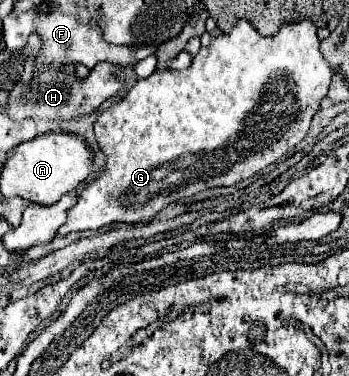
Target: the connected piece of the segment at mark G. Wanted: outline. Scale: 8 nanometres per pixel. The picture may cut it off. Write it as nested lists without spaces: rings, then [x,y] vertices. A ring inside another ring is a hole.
[[[237,21],[231,33],[219,35],[207,49],[201,47],[193,57],[191,69],[155,71],[151,77],[137,81],[121,103],[99,113],[95,137],[107,157],[105,171],[81,191],[77,205],[67,211],[67,221],[57,235],[97,231],[111,223],[145,223],[181,197],[213,187],[229,187],[253,177],[307,135],[309,123],[327,95],[331,75],[319,53],[317,27],[311,21],[287,23],[273,37],[261,37],[249,21]]]

